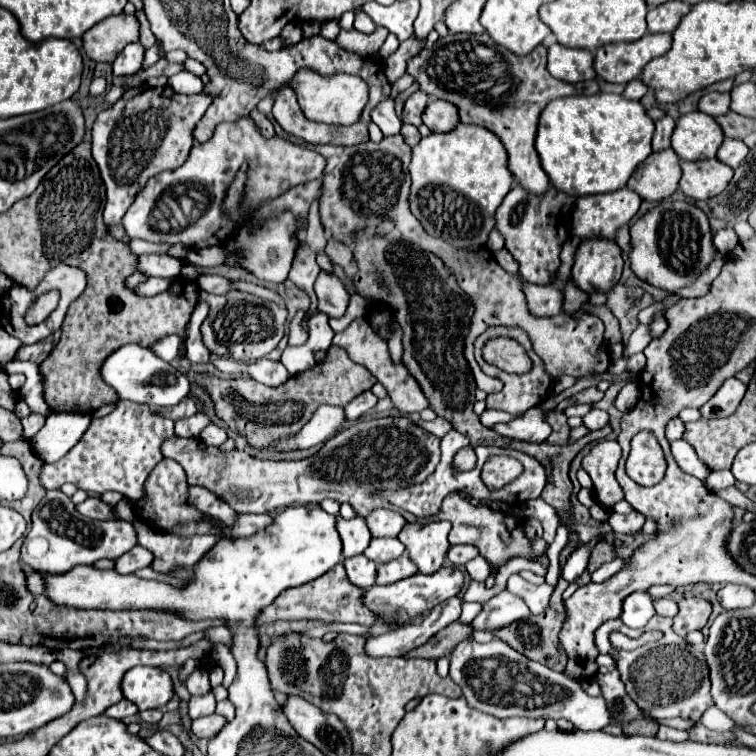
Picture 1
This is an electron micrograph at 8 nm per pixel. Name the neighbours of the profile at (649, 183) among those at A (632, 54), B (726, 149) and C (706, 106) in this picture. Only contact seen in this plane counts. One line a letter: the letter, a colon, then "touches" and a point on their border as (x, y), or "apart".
A: apart
B: apart
C: apart

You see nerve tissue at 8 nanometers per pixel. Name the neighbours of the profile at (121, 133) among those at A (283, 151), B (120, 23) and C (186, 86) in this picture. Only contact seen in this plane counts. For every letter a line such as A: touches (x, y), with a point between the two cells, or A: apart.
A: touches (154, 175)
B: apart
C: touches (182, 93)

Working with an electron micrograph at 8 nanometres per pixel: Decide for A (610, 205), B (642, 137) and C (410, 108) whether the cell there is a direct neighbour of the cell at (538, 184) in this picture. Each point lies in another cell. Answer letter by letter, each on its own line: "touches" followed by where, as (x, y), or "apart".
A: apart
B: touches (536, 130)
C: touches (425, 93)

